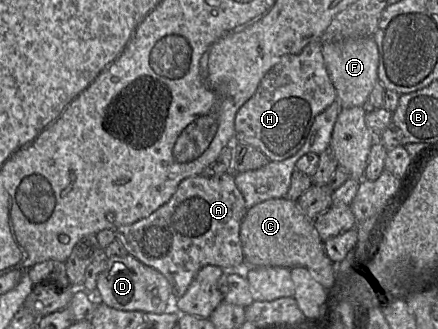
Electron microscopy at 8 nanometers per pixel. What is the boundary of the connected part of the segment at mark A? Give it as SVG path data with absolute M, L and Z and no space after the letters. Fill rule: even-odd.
M233 173L213 177L197 175L182 180L170 200L148 217L119 227L115 234L129 255L162 273L172 287L172 294L180 298L204 266L216 265L224 270L236 270L243 266L245 258L240 240L240 226L246 211L244 197L235 184Z

